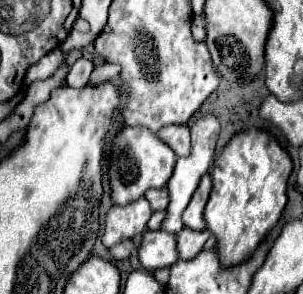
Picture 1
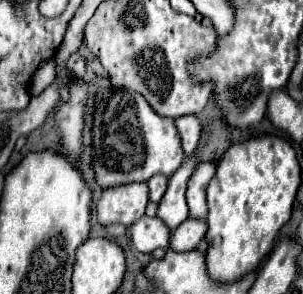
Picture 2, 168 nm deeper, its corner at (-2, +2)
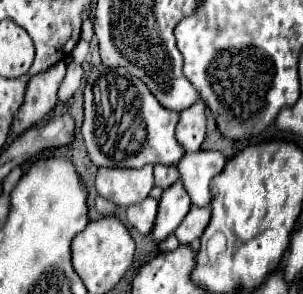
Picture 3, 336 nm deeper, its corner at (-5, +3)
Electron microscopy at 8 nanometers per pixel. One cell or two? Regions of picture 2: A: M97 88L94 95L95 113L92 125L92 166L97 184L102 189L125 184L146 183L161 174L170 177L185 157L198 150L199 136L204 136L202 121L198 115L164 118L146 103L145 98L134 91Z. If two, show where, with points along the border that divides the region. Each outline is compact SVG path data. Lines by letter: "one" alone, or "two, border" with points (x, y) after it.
A: two, border (174, 119), (173, 123), (178, 132), (185, 156)

